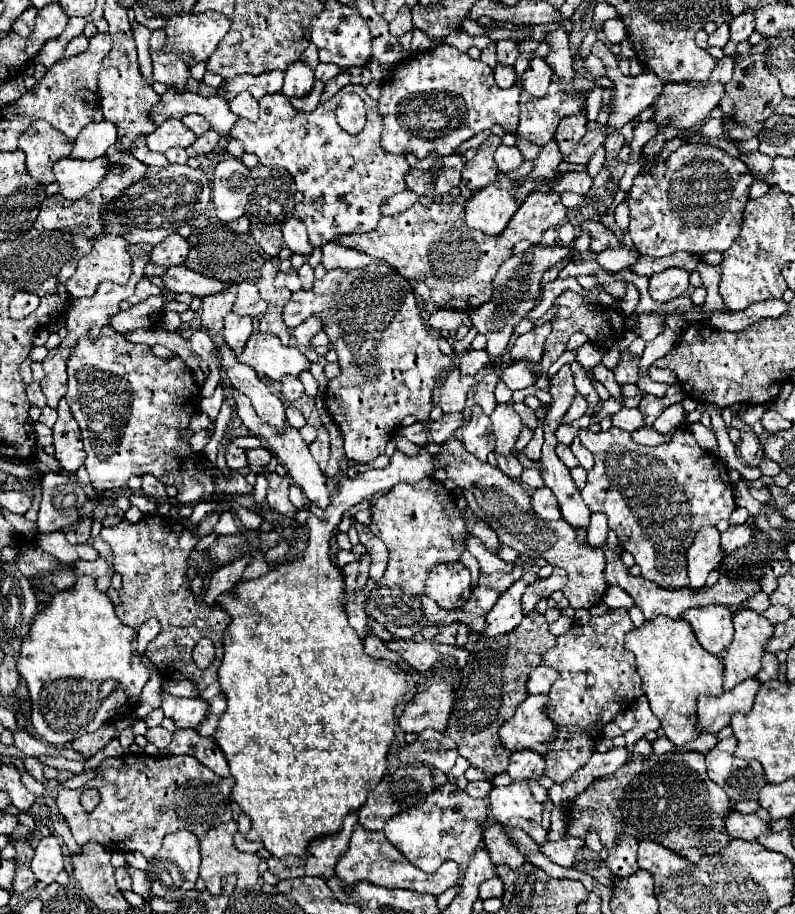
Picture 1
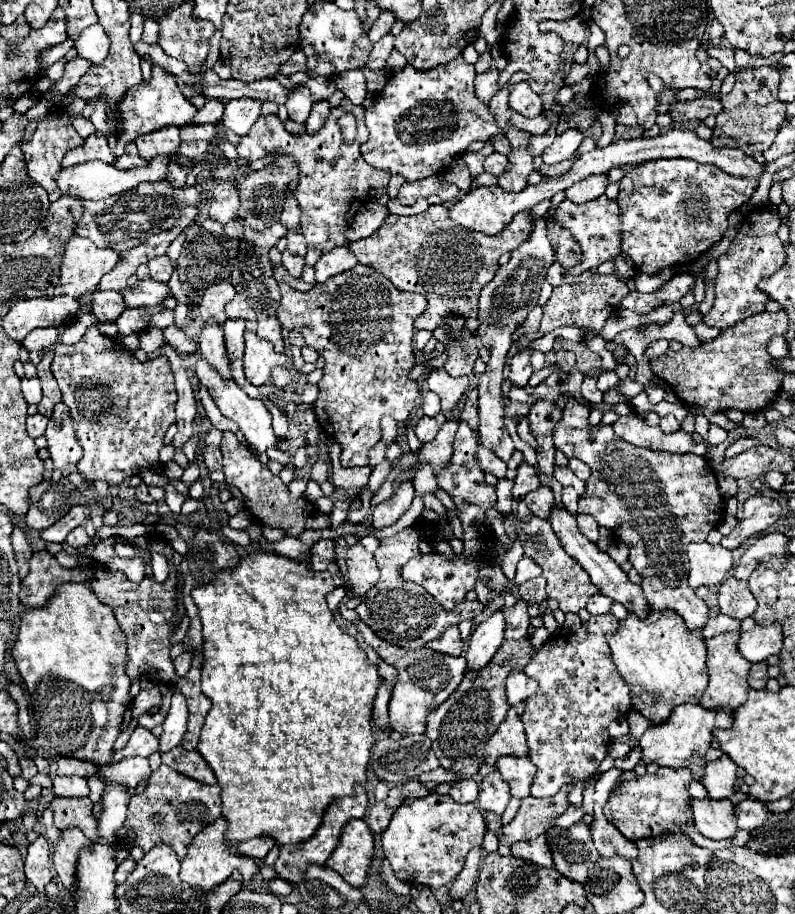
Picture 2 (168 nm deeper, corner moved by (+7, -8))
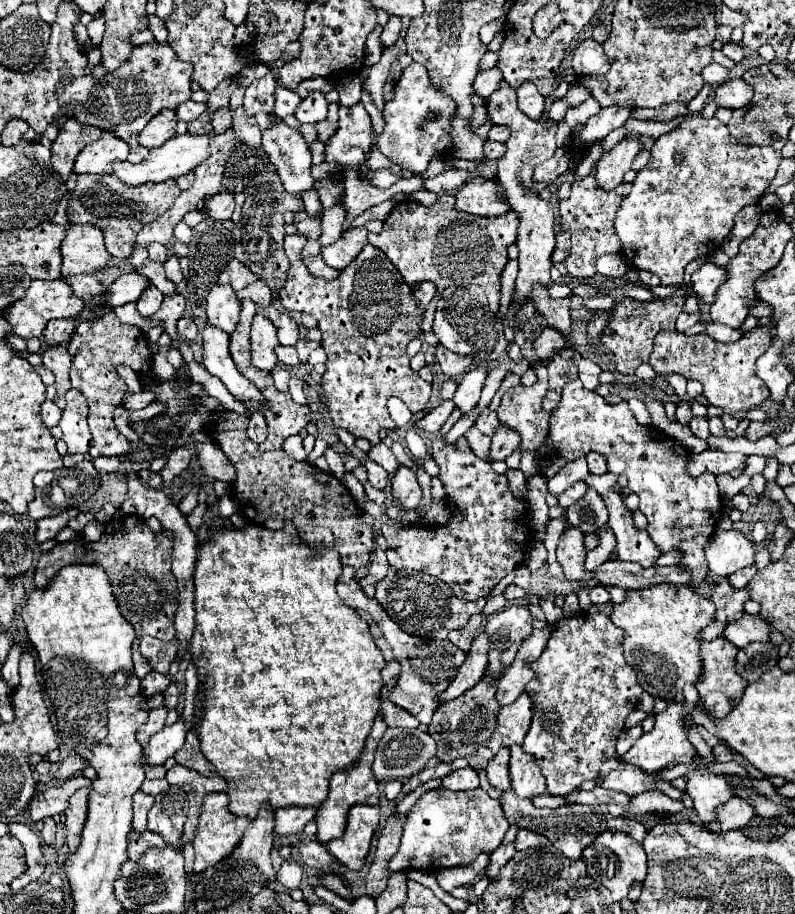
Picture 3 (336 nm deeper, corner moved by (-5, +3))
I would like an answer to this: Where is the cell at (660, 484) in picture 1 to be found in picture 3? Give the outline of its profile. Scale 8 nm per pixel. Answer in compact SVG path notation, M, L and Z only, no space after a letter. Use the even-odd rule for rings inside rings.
M572 380L564 386L562 400L550 414L550 432L548 432L546 444L548 444L548 450L552 454L556 454L558 458L562 458L566 462L585 456L589 452L600 452L602 456L606 456L606 460L610 464L610 472L616 474L616 476L626 476L630 490L640 496L640 510L648 520L646 530L652 536L654 544L664 554L672 548L680 548L684 552L682 564L692 570L690 586L698 584L698 582L704 582L704 578L708 574L704 544L708 542L710 534L716 528L716 518L720 520L724 516L724 504L722 504L722 496L718 492L718 484L716 484L714 474L706 472L704 476L698 476L698 478L692 478L692 476L686 474L688 450L680 442L668 438L664 432L660 432L652 426L640 426L636 422L634 414L630 412L626 400L622 400L620 404L610 406L596 392L590 392L590 390L582 388L580 380Z

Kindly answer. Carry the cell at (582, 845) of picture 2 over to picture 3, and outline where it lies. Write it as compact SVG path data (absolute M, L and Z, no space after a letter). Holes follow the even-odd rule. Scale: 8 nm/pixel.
M512 790L502 794L500 804L502 804L504 816L506 816L506 820L510 824L514 824L518 828L524 828L524 830L532 830L532 832L536 832L540 836L546 836L564 856L568 856L572 860L580 860L582 850L588 844L592 844L598 834L602 834L606 830L606 824L604 824L606 816L600 810L600 806L568 804L568 806L556 808L556 810L552 810L552 808L536 808L530 800L516 796L516 792L512 792Z

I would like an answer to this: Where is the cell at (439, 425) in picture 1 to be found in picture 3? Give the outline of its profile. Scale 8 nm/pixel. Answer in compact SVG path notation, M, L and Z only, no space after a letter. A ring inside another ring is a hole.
M446 400L442 402L440 406L436 406L434 410L430 410L426 416L422 416L416 426L424 432L438 432L442 428L442 424L446 422L446 418L450 416L450 412L454 410L454 402L452 400Z

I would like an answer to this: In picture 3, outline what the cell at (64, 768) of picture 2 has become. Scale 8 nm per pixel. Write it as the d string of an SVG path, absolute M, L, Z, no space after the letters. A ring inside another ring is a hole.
M68 756L68 758L62 760L62 764L60 764L58 772L54 774L54 778L56 780L68 780L68 778L80 774L86 766L88 766L88 762L84 758L80 758L80 756Z

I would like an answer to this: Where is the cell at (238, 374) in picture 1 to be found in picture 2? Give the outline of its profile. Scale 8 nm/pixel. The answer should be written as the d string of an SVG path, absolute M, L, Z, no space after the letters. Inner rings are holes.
M208 321L200 333L200 341L198 341L198 347L202 349L202 359L208 361L210 367L214 367L222 379L232 379L232 371L228 367L228 353L226 353L226 347L224 347L224 335L222 335L222 329Z

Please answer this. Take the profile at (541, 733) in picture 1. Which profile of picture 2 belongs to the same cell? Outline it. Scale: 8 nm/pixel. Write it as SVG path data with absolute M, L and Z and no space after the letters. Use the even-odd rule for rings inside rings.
M524 703L510 707L504 723L488 739L486 749L484 749L484 759L488 765L494 765L498 761L498 757L502 757L502 755L516 755L516 757L528 755L526 733L524 733L524 725L520 719L522 711L524 711Z

